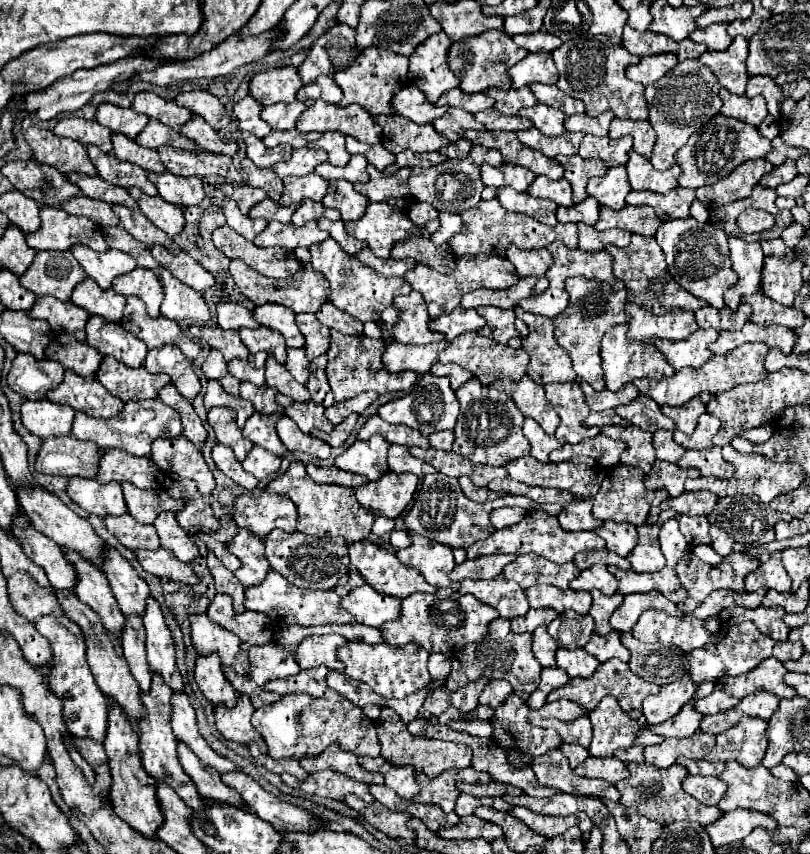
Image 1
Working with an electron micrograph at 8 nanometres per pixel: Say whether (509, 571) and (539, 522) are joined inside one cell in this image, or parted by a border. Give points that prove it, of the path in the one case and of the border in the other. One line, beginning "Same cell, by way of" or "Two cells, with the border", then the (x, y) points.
Two cells, with the border (517, 555), (535, 554), (536, 556), (541, 556), (546, 560), (551, 560), (552, 562), (560, 564), (565, 564), (566, 562), (573, 561)

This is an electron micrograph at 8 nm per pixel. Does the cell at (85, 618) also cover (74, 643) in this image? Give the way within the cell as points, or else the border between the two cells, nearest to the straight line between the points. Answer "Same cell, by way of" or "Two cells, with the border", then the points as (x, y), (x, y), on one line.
Two cells, with the border (65, 615), (72, 622), (78, 624), (80, 630), (82, 630), (90, 670), (94, 675), (96, 684), (102, 689), (104, 694), (107, 694), (110, 700)

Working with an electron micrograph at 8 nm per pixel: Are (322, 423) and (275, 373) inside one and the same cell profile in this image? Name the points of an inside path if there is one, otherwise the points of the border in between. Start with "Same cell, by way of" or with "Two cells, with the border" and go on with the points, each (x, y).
Two cells, with the border (279, 393), (283, 394), (284, 396), (288, 396), (288, 398), (292, 398), (292, 400), (296, 400), (296, 402), (312, 401)

